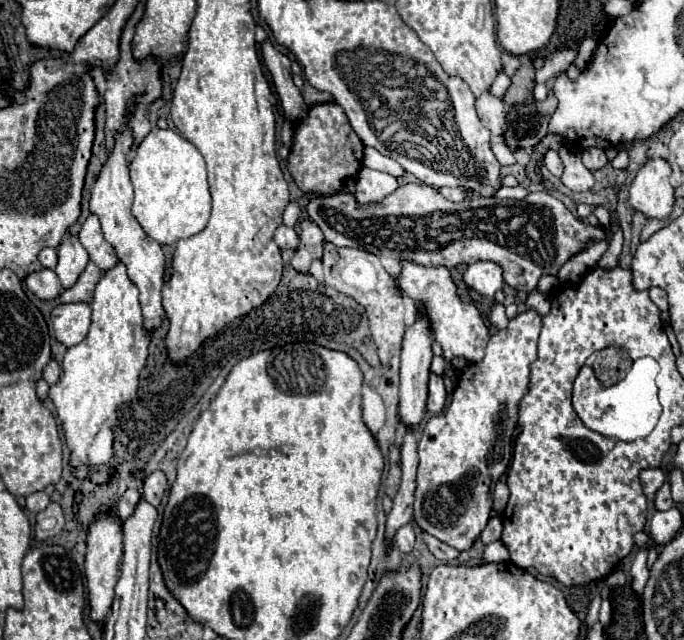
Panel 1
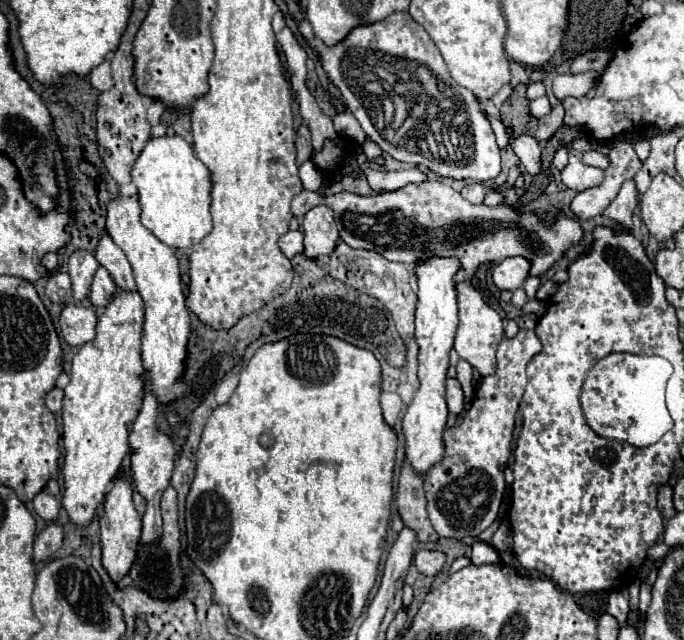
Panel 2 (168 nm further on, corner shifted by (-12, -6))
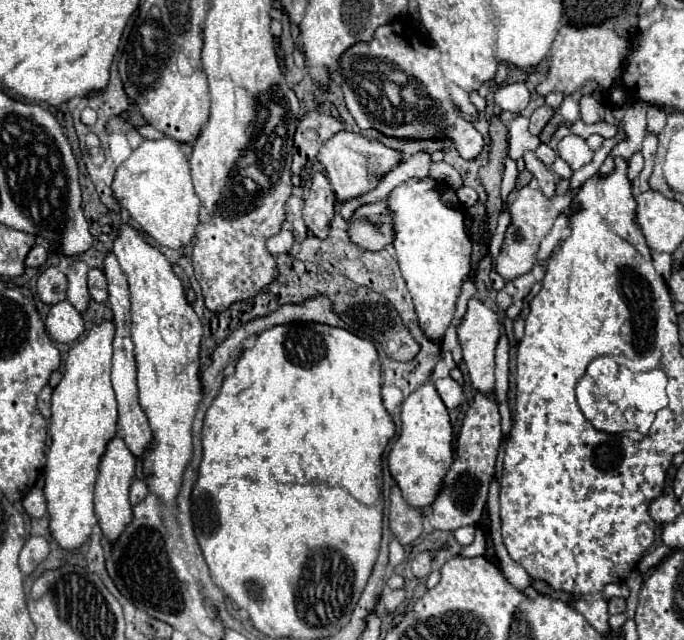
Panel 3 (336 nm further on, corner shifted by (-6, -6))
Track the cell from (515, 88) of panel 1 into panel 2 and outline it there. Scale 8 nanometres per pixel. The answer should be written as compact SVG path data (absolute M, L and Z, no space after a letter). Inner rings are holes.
M516 85L512 95L500 107L500 119L504 127L512 129L512 137L518 135L534 135L532 119L528 113L528 99L526 99L526 85Z

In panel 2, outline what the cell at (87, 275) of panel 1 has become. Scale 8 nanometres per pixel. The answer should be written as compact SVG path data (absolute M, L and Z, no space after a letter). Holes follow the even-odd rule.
M98 267L94 281L92 281L92 289L90 289L90 301L96 307L106 307L110 303L110 299L116 293L116 285L112 281L112 277L108 275L108 271L104 267Z

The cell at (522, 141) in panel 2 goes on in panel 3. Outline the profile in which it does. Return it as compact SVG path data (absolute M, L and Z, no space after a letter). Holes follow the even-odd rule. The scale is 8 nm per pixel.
M526 151L522 157L524 157L524 163L526 163L526 169L536 177L542 193L546 197L554 197L556 195L556 178L552 169L546 167L532 151Z

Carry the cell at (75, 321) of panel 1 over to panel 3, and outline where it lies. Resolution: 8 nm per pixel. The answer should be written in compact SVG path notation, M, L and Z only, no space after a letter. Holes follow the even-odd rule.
M62 301L52 305L46 317L46 331L58 343L72 343L84 333L84 319L68 301Z

